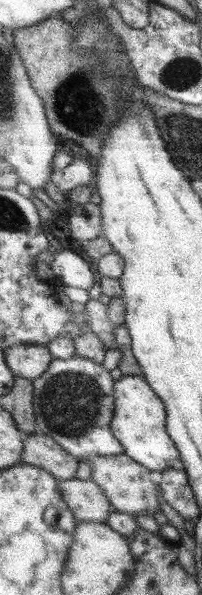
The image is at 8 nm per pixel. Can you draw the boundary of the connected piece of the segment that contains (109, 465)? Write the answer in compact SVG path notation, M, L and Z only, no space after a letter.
M116 454L111 456L89 457L80 459L90 465L91 478L104 490L107 498L111 501L112 508L116 511L132 515L150 515L159 509L157 492L162 494L159 484L153 483L149 478L149 469L141 463L135 462L128 454Z

